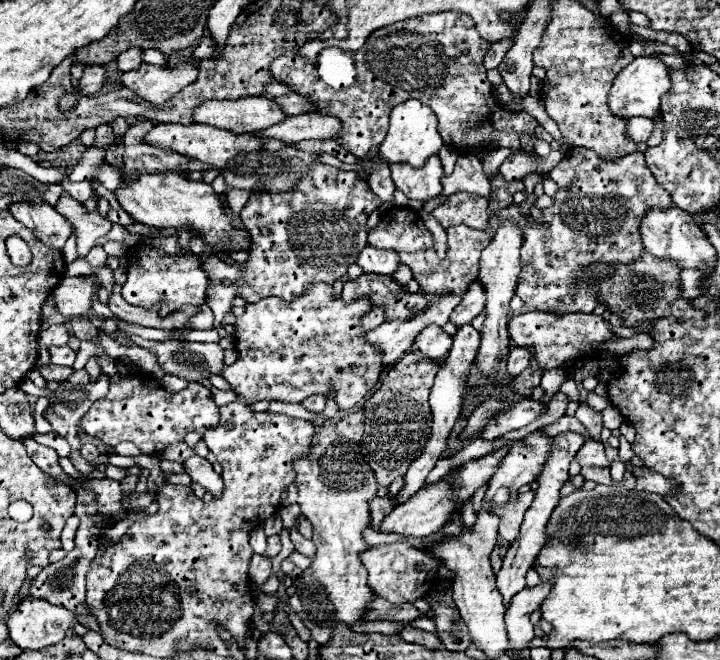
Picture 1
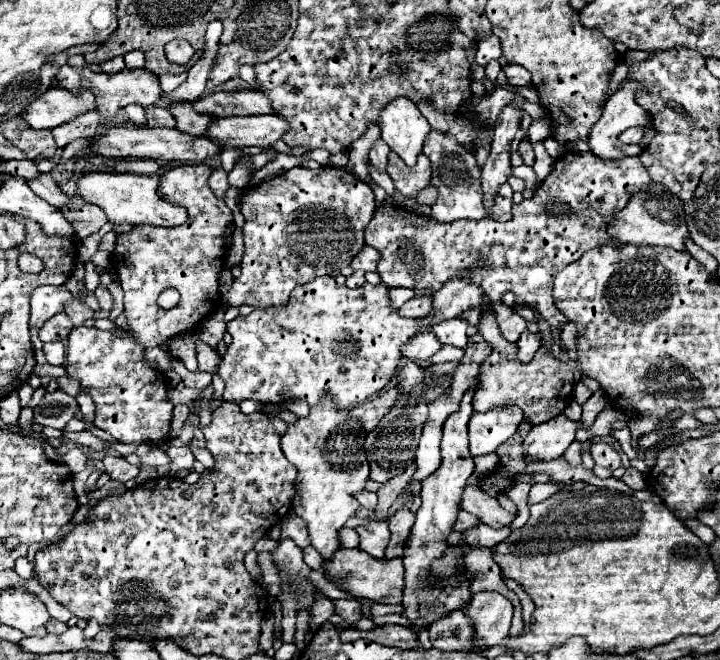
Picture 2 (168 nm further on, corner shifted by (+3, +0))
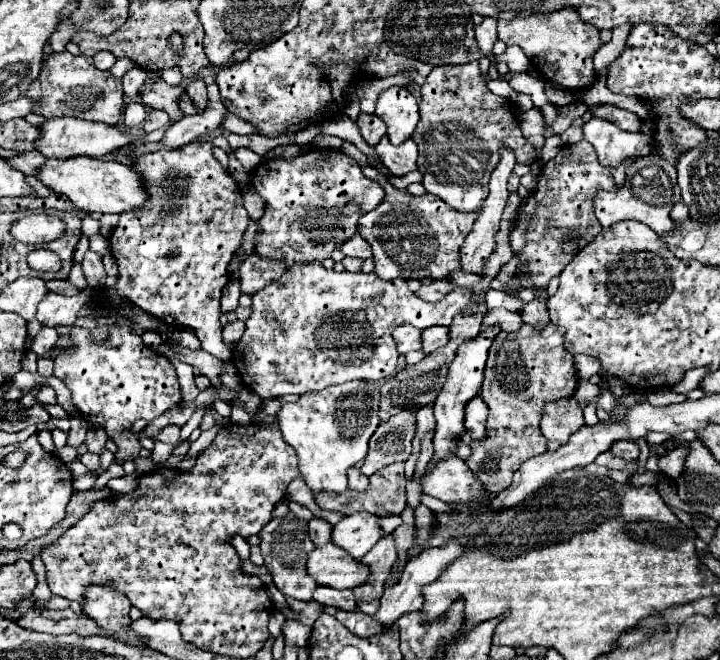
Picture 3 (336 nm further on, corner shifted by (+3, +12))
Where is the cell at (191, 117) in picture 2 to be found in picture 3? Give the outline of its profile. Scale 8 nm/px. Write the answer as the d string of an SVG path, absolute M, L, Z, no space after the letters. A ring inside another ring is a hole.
M159 80L153 86L143 86L141 88L141 102L151 106L151 108L165 110L169 114L171 122L177 122L185 116L183 110L179 108L179 96L181 94L183 94L181 86L169 86L167 82Z

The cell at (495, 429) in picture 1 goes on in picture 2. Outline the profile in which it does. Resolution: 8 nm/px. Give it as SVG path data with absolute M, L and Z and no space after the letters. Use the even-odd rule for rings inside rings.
M517 406L493 408L485 414L475 412L469 420L469 450L471 456L485 456L495 452L507 438L511 438L523 420Z

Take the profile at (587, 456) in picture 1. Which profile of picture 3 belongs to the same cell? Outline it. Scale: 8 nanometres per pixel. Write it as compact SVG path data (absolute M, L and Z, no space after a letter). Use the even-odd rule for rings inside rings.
M621 440L621 444L613 444L611 452L619 458L625 458L625 460L635 460L639 458L639 446L631 440Z

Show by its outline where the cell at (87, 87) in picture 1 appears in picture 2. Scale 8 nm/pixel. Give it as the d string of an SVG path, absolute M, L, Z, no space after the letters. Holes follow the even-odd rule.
M49 88L43 92L37 100L25 106L23 110L23 120L37 130L47 130L61 126L85 112L93 110L93 94L91 92L81 92L81 94L71 94L61 88Z

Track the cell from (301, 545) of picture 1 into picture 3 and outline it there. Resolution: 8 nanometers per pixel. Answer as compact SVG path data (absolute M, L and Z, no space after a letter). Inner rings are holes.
M313 518L309 522L309 536L311 536L315 546L327 544L331 540L331 530L333 530L333 526L321 518Z

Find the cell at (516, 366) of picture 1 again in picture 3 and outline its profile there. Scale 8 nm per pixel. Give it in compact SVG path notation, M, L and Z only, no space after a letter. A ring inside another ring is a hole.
M533 300L523 306L521 318L525 324L533 326L537 332L549 324L549 314L547 314L547 304L543 300Z

